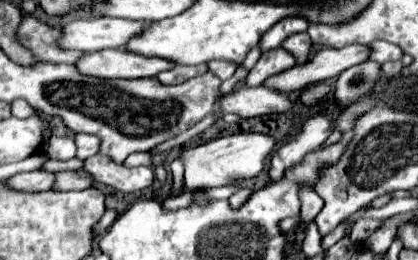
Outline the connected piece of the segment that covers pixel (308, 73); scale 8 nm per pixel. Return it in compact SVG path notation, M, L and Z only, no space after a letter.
M348 45L342 49L322 49L308 63L296 65L288 71L282 71L270 77L264 85L270 89L278 89L284 93L292 93L304 89L308 85L326 81L330 77L338 77L342 71L368 61L370 47L368 45Z

